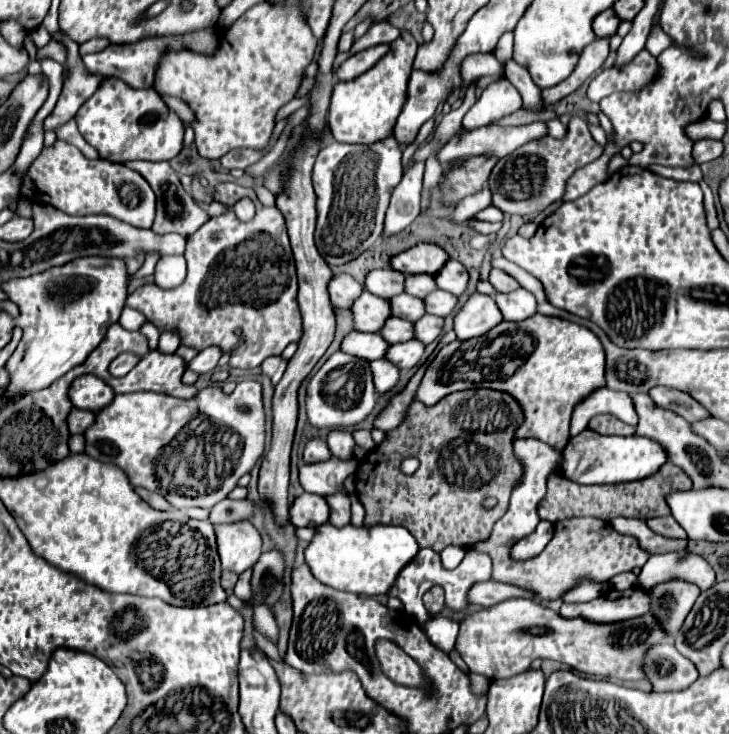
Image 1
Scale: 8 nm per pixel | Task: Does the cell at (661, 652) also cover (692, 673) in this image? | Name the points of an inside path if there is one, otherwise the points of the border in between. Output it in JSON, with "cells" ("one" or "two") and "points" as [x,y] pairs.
{"cells":"one","points":[[679,661]]}

